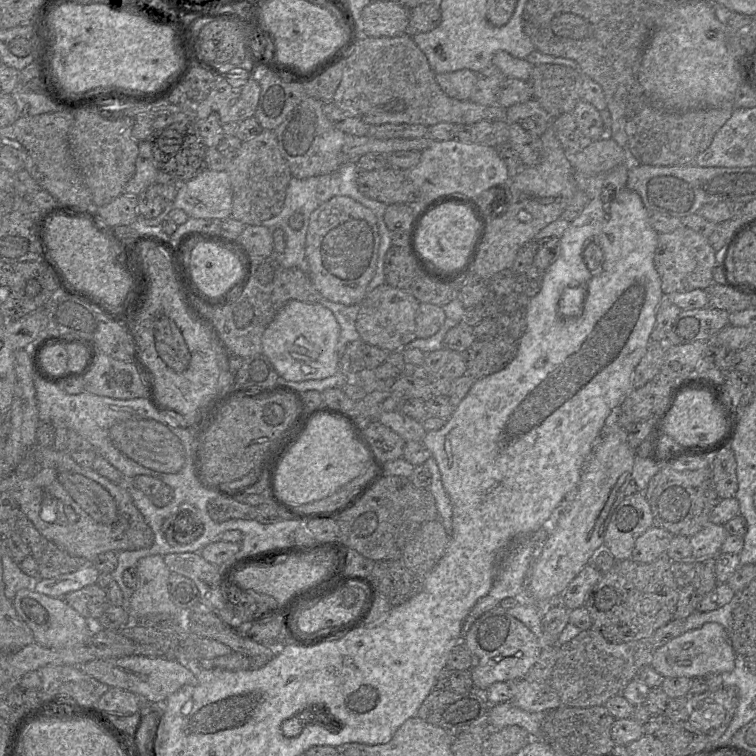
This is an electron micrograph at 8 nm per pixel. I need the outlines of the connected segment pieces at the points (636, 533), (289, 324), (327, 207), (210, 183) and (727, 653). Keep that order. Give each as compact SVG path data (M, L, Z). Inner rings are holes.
M643 492L625 497L612 513L604 548L616 561L631 559L636 540L654 526L651 507Z
M290 300L276 314L262 335L262 354L286 381L324 379L340 371L340 325L331 310L319 303Z
M332 197L309 216L306 234L307 274L324 298L344 305L360 304L374 277L379 247L378 221L373 211L350 197Z
M205 169L186 183L180 183L170 206L185 211L190 218L231 217L232 188L227 171Z
M708 622L700 628L689 630L653 650L649 665L661 676L666 677L702 677L710 673L731 672L736 664L736 654L724 627Z

